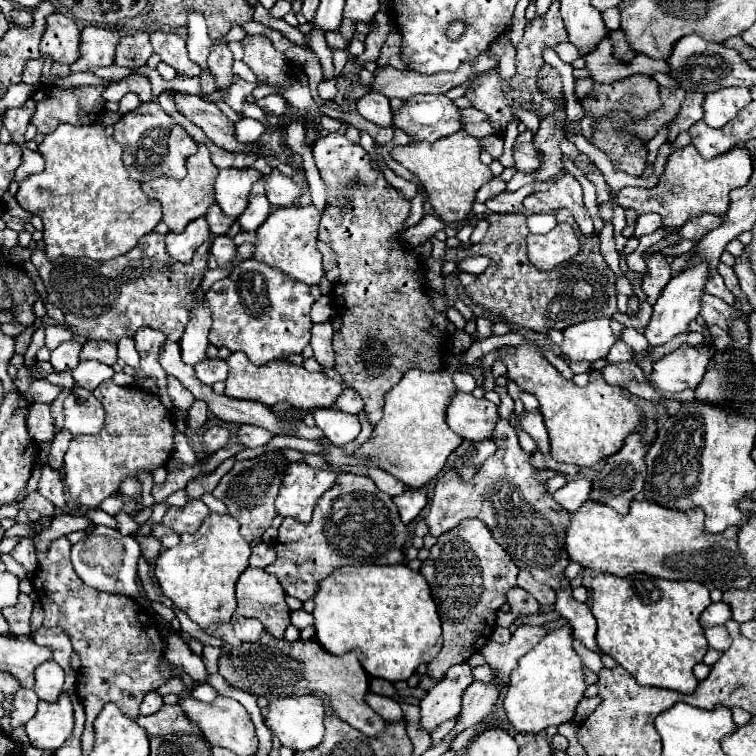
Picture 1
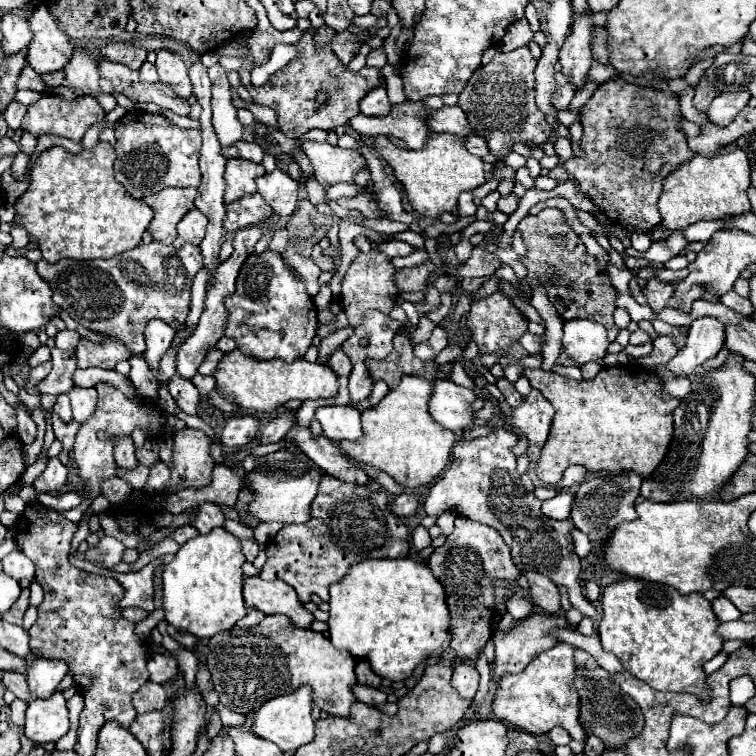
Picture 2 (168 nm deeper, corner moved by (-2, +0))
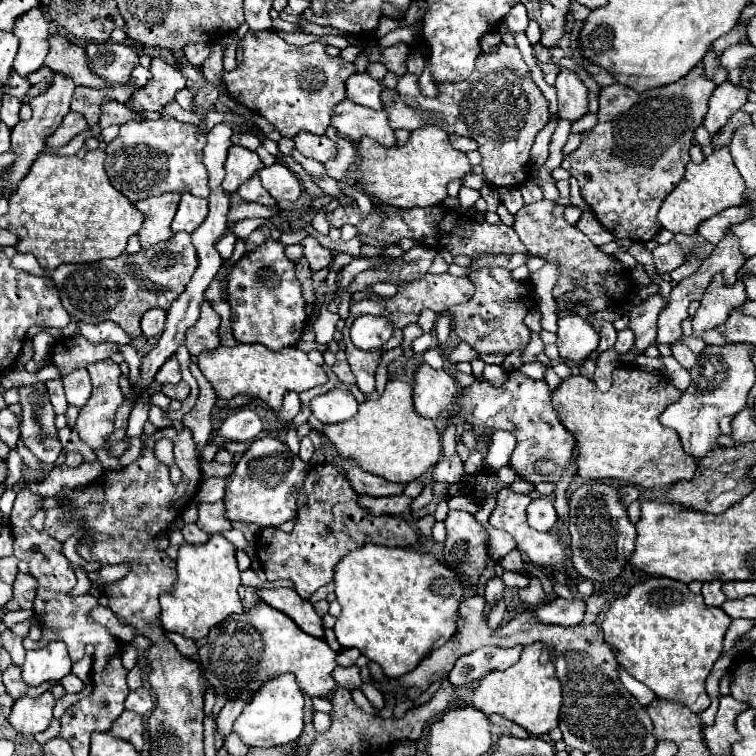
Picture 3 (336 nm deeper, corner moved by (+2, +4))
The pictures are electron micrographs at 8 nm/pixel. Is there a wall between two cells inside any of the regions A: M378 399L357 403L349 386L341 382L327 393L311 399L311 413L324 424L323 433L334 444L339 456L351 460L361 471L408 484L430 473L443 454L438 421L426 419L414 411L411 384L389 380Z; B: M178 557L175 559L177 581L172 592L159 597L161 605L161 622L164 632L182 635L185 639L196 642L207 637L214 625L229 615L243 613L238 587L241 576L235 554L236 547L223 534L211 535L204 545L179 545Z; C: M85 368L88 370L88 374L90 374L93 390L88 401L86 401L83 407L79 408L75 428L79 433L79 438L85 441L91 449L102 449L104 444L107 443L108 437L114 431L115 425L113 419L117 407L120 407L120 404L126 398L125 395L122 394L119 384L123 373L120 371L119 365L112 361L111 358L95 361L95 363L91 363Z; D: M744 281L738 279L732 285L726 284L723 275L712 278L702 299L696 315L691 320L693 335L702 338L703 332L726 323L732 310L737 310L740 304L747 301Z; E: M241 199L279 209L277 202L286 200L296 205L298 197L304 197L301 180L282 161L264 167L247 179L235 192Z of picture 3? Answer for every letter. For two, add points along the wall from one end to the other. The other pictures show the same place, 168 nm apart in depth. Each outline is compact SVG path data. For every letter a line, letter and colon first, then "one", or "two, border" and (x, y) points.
A: two, border (359, 404), (355, 413), (346, 420), (324, 424)
B: one
C: one
D: one
E: two, border (256, 174), (259, 176), (261, 185), (277, 201)

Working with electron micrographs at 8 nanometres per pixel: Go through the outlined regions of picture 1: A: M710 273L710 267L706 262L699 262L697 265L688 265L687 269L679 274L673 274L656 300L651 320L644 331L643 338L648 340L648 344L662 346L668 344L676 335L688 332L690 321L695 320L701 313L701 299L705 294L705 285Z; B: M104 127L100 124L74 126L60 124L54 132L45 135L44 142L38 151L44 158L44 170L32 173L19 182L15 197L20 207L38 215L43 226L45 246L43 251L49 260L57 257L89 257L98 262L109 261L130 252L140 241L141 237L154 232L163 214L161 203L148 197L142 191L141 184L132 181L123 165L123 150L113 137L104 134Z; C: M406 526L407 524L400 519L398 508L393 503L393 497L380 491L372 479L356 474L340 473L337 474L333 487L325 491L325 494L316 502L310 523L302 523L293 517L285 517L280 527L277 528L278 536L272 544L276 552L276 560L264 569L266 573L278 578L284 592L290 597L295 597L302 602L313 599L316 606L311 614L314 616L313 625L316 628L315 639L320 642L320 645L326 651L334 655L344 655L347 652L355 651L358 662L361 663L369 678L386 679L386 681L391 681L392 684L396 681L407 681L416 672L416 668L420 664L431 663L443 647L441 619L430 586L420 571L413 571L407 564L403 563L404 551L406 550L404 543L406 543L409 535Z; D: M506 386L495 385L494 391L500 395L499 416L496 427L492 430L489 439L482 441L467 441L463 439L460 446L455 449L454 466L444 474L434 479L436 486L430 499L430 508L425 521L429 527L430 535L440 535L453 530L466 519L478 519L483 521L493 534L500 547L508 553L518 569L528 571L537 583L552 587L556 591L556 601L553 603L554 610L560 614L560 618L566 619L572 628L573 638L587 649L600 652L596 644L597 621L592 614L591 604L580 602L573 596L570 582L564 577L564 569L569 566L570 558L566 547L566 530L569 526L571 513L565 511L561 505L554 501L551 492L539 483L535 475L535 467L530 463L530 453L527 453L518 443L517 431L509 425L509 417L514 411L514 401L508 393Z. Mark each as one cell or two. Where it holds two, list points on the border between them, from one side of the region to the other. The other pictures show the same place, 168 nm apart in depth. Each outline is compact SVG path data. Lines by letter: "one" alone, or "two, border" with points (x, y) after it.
A: one
B: one
C: two, border (402, 563), (366, 563), (344, 565), (336, 568), (318, 584), (313, 598)
D: two, border (488, 439), (495, 445), (494, 454), (470, 478), (467, 480), (462, 479), (454, 466)

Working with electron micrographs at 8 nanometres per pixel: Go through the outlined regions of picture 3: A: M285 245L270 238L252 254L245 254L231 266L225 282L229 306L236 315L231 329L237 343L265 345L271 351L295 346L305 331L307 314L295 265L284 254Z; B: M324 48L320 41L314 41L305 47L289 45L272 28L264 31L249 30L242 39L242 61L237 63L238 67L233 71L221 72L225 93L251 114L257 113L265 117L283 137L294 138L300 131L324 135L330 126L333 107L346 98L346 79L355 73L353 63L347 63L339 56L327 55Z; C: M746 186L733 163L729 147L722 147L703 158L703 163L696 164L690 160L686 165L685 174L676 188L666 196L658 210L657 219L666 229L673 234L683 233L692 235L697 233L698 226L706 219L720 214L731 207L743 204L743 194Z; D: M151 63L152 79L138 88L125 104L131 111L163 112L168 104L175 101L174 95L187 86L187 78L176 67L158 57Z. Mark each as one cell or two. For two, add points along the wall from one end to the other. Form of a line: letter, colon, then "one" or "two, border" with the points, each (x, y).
A: one
B: one
C: one
D: one

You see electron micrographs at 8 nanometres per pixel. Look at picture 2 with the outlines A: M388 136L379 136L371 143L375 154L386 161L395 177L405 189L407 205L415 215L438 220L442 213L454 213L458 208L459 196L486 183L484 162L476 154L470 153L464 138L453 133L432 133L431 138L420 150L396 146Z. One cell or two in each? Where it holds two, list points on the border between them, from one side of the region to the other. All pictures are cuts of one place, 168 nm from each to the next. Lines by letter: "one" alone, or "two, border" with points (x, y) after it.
A: one

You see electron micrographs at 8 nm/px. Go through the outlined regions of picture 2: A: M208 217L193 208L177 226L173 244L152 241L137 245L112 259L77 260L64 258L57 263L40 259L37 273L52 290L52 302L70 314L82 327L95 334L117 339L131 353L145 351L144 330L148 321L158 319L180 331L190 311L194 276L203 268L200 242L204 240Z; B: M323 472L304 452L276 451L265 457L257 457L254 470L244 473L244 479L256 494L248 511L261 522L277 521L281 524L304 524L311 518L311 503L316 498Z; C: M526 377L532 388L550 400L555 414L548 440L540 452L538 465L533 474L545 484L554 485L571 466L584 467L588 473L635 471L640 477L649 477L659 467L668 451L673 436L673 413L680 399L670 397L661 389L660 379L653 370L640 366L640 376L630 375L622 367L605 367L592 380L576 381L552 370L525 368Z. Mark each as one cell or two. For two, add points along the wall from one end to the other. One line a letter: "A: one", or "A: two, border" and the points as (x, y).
A: two, border (173, 244), (174, 247), (187, 244), (199, 246)
B: one
C: one

